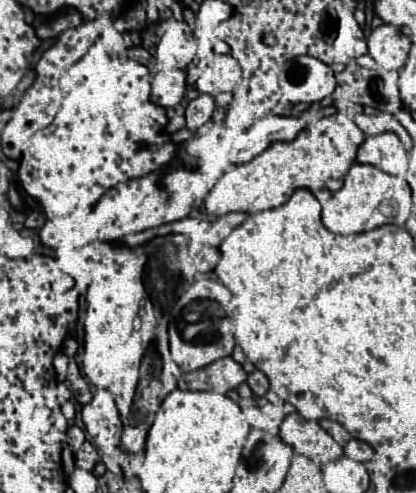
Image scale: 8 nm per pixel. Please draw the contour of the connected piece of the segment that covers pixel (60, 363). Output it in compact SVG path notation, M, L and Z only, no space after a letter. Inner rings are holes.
M58 352L56 354L56 360L54 360L54 368L56 368L56 374L58 374L58 380L66 380L68 376L68 356L64 352Z

